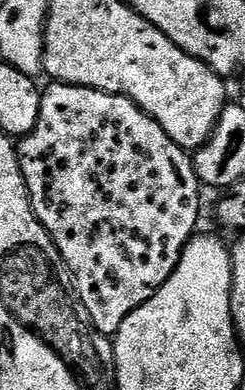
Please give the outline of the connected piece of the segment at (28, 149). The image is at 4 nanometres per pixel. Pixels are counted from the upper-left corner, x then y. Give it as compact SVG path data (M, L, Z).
M52 82L51 87L44 86L41 91L41 113L37 117L37 125L28 135L22 136L18 140L17 150L19 152L19 164L21 173L25 177L27 192L30 195L31 208L41 225L51 235L55 248L61 253L65 261L67 271L75 283L75 291L79 295L81 305L87 307L87 312L91 318L91 323L102 335L113 337L119 332L119 327L145 301L149 301L169 281L169 277L177 269L181 253L185 245L189 242L192 235L196 234L199 223L199 191L201 184L192 156L184 151L182 147L157 125L157 121L152 115L146 115L145 112L127 98L126 95L114 95L98 91L92 87L78 87L68 83Z

